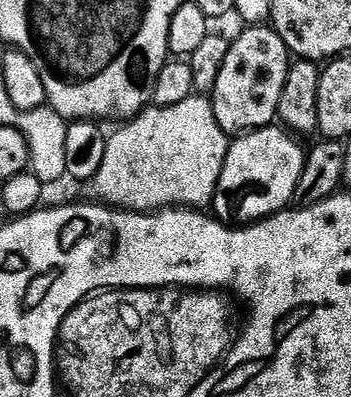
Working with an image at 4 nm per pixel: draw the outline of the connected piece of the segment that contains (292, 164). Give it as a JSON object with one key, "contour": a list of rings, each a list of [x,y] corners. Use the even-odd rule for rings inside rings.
{"contour":[[[281,126],[260,128],[238,136],[230,143],[227,158],[223,162],[223,170],[219,174],[217,189],[211,205],[212,215],[230,226],[258,224],[268,216],[286,211],[294,203],[299,178],[303,174],[303,166],[307,155],[306,149],[297,145],[298,137]]]}

